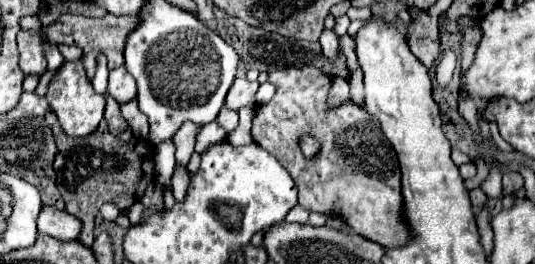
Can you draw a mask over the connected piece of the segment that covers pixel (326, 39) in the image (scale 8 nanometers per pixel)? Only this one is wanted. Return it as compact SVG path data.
M323 30L319 42L321 42L321 48L323 48L325 60L327 60L329 64L335 64L337 58L339 58L339 52L337 52L337 36L335 36L335 32Z

